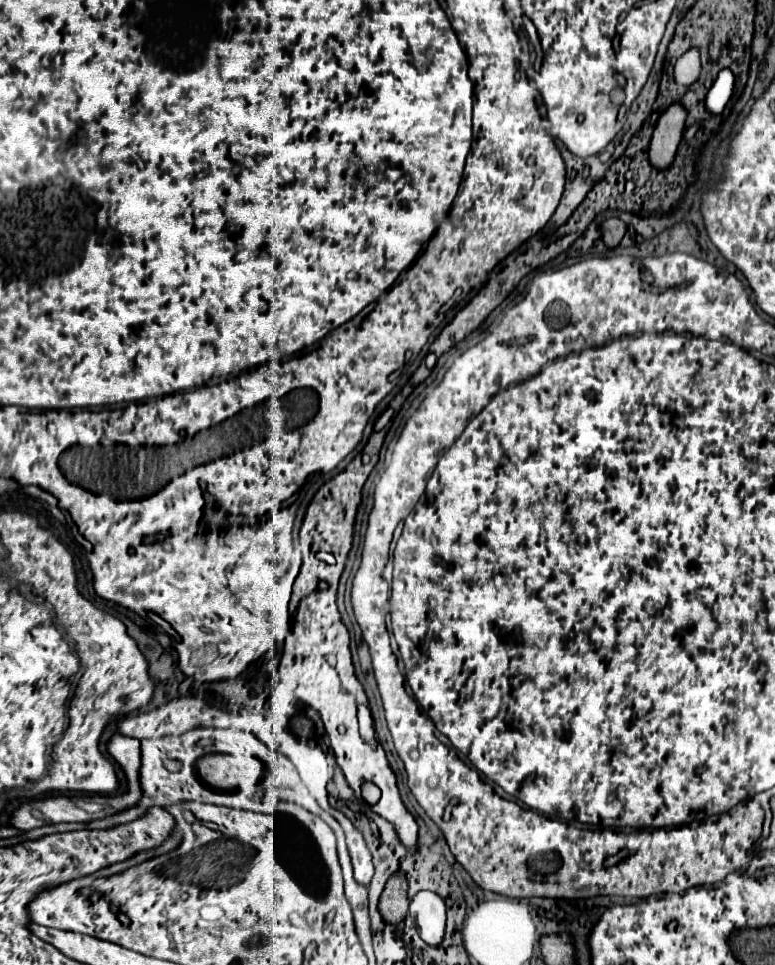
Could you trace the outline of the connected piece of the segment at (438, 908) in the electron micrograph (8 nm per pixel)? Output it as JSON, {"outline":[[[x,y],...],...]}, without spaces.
{"outline":[[[421,890],[411,898],[409,904],[409,916],[413,918],[413,924],[419,932],[419,936],[431,944],[437,946],[445,932],[445,902],[441,896],[429,890]]]}

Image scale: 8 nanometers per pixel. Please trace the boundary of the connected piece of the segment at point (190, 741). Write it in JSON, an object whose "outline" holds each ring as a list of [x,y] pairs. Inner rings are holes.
{"outline":[[[193,728],[181,736],[161,736],[161,738],[151,738],[151,740],[141,740],[141,790],[143,796],[141,800],[123,812],[117,812],[113,816],[93,820],[81,828],[111,828],[117,824],[125,824],[131,820],[137,820],[147,812],[151,806],[169,806],[175,802],[185,802],[185,800],[197,800],[197,802],[207,802],[207,804],[217,804],[217,806],[227,806],[227,790],[215,788],[207,784],[197,770],[197,762],[207,756],[207,754],[227,754],[227,748],[235,748],[235,732],[237,730],[219,730],[219,728]],[[163,758],[173,758],[173,762],[165,762]]]}

